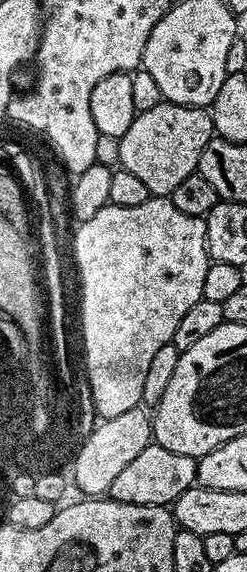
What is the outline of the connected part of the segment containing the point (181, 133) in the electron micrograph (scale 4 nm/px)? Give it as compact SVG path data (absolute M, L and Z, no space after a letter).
M163 102L135 115L132 126L118 141L118 164L128 174L136 174L155 197L166 198L184 178L198 172L204 150L214 135L214 123L207 109Z

